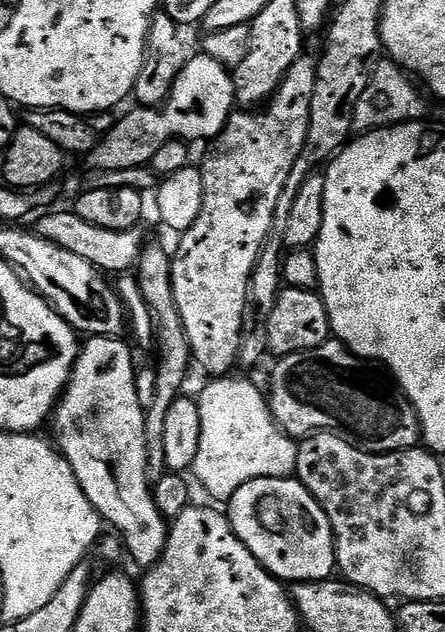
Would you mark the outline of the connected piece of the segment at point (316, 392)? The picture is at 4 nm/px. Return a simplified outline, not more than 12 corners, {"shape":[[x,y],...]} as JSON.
{"shape":[[339,340],[272,370],[291,438],[372,454],[422,442],[399,382]]}

